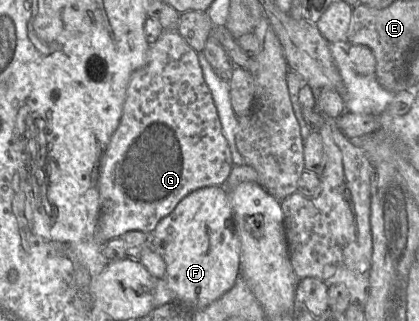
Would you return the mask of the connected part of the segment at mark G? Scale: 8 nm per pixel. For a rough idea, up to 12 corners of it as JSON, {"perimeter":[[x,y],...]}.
{"perimeter":[[164,29],[100,161],[97,241],[151,233],[233,166],[195,51]]}

